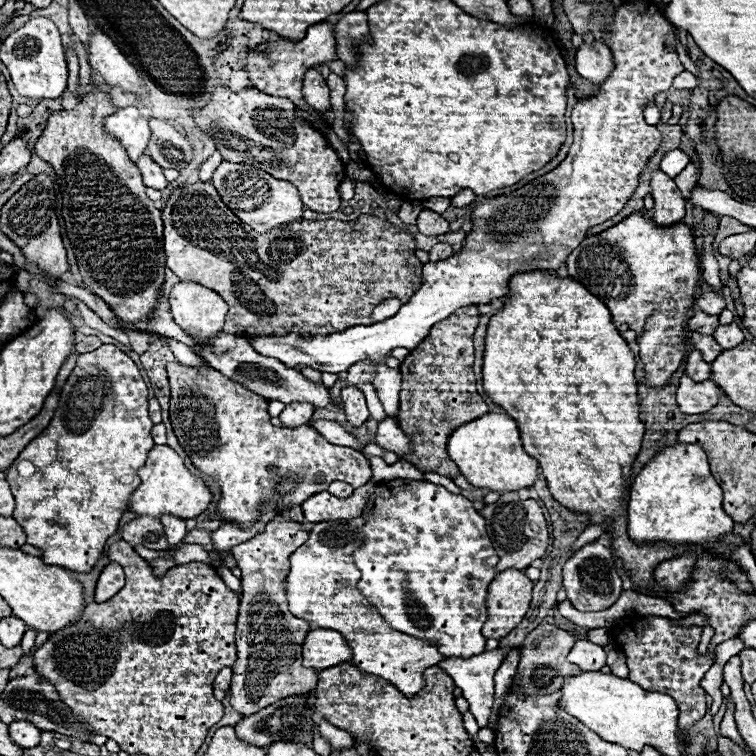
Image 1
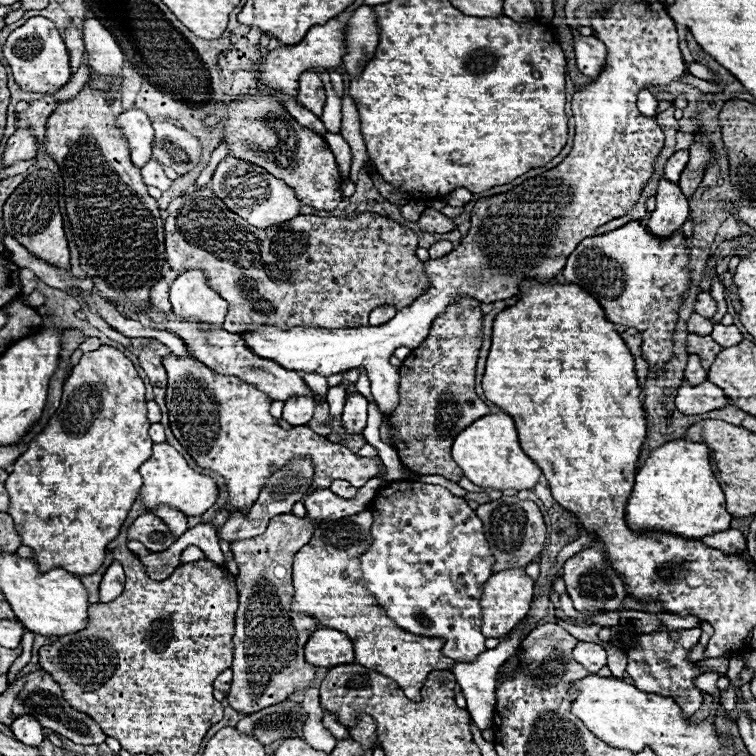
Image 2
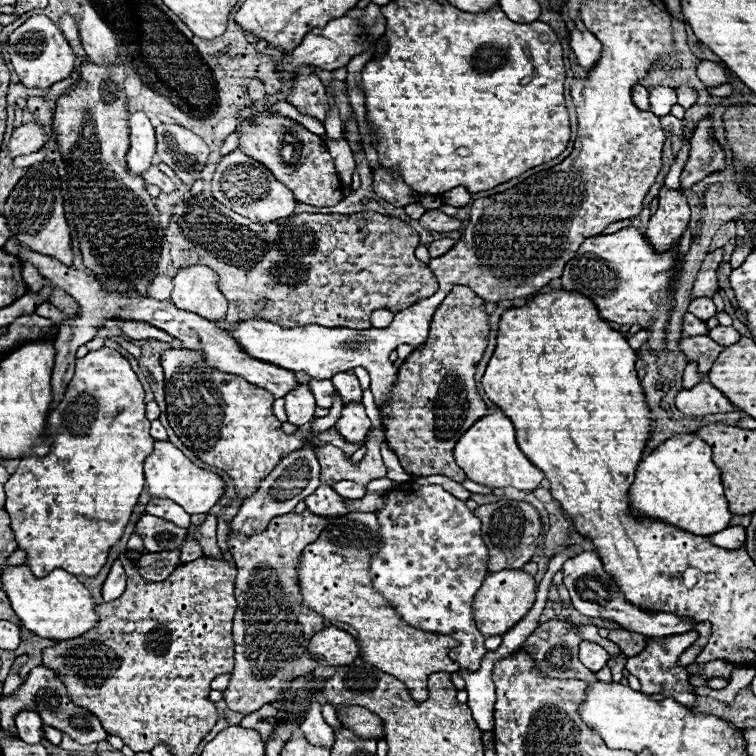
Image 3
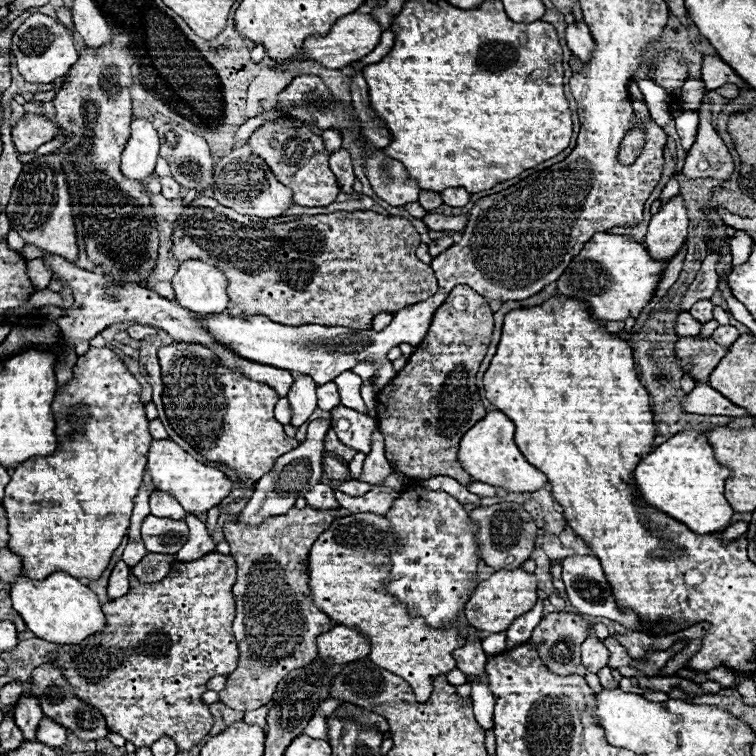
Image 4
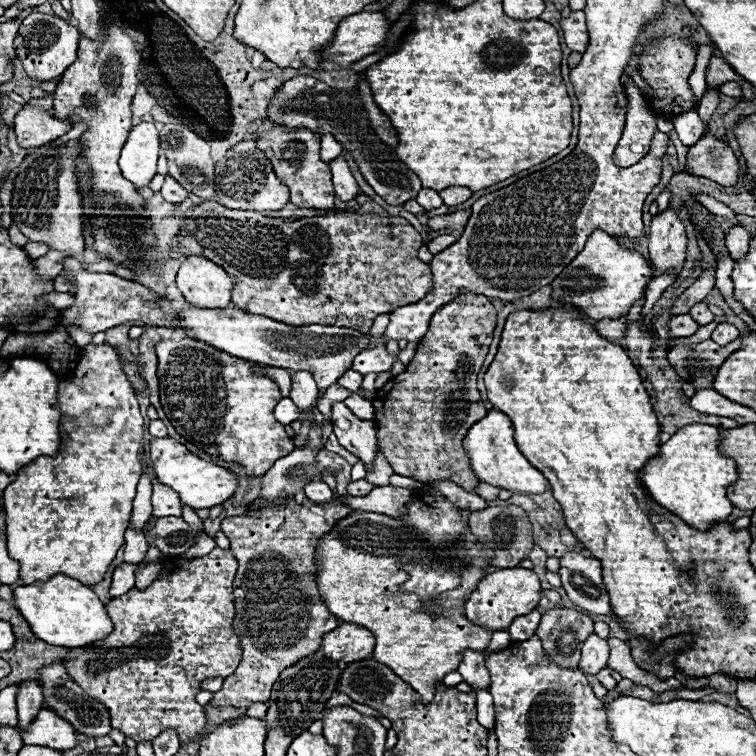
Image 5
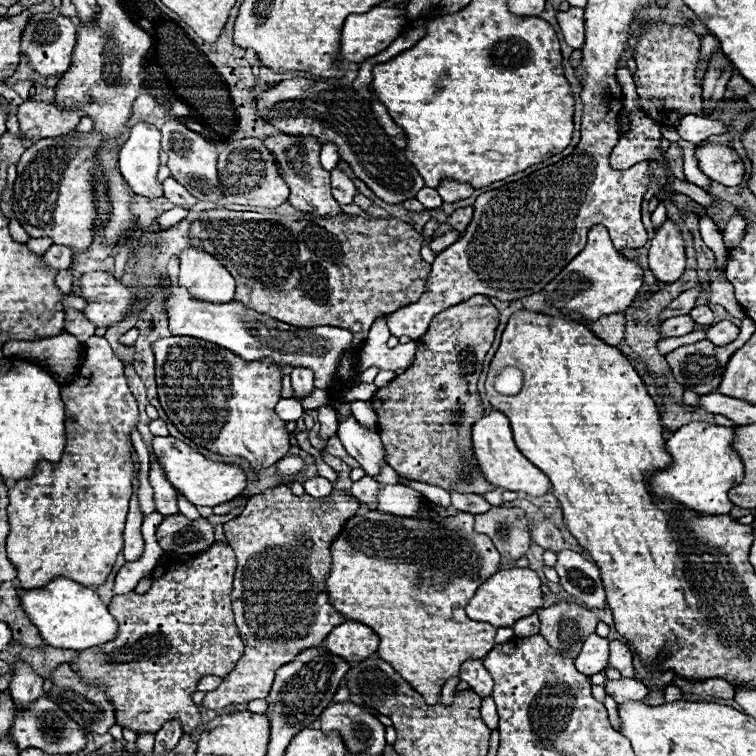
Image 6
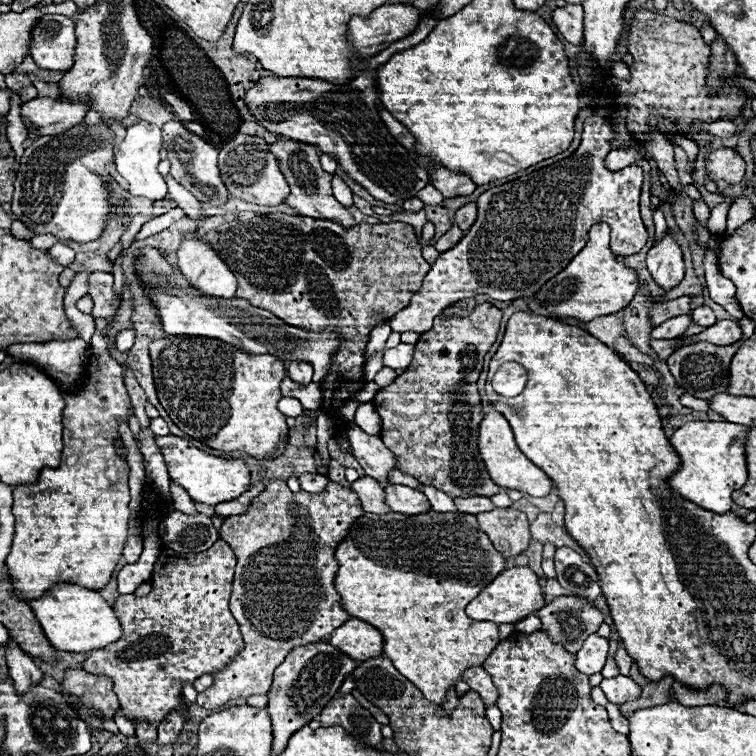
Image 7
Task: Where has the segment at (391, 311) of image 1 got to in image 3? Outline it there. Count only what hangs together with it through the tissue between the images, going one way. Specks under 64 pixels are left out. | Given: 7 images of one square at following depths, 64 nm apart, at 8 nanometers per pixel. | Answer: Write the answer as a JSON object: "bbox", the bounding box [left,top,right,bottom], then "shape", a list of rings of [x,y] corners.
{"bbox":[372,310,394,328],"shape":[[[378,310],[372,314],[372,326],[374,328],[386,328],[390,322],[392,322],[394,314],[392,312],[386,312],[386,310]]]}

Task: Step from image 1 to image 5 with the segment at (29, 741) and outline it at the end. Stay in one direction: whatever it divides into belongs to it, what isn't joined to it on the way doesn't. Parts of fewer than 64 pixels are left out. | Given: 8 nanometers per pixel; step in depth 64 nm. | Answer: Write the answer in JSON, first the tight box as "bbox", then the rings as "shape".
{"bbox":[16,680,44,728],"shape":[[[36,680],[18,682],[16,706],[18,706],[18,726],[20,728],[26,728],[34,720],[42,700],[44,700],[42,688],[40,688],[40,684]]]}

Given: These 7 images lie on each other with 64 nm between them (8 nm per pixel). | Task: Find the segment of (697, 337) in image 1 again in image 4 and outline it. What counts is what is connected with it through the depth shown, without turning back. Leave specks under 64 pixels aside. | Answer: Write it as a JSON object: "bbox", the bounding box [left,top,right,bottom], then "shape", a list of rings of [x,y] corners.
{"bbox":[674,338,730,384],"shape":[[[680,338],[674,348],[674,358],[678,360],[682,372],[690,374],[696,384],[706,384],[712,370],[726,356],[730,346],[718,346],[714,340]]]}

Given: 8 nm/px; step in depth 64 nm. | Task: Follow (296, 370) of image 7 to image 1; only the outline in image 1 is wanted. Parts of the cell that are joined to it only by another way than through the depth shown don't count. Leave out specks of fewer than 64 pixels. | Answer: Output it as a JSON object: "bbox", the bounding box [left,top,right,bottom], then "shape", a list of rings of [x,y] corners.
{"bbox":[280,402,314,428],"shape":[[[292,402],[292,404],[286,404],[286,408],[280,414],[280,420],[282,420],[284,426],[296,428],[296,426],[308,424],[310,418],[312,418],[312,412],[314,412],[312,404],[308,404],[308,402]]]}

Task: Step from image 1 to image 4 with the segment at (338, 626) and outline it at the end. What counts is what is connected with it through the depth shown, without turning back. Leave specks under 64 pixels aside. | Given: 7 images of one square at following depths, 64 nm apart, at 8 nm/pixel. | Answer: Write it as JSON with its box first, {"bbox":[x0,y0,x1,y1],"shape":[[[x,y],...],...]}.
{"bbox":[308,512,464,702],"shape":[[[358,512],[344,518],[338,518],[332,522],[332,526],[320,534],[320,538],[314,542],[310,556],[308,556],[308,576],[310,576],[310,588],[314,596],[314,604],[328,614],[334,624],[344,624],[350,628],[356,628],[364,632],[370,638],[370,660],[390,670],[392,674],[404,678],[414,694],[416,700],[428,702],[432,694],[432,682],[440,674],[448,674],[456,668],[456,660],[452,658],[452,652],[464,644],[464,636],[456,628],[430,628],[422,618],[410,616],[406,606],[398,602],[396,596],[388,594],[386,580],[390,570],[390,552],[392,544],[396,542],[396,536],[390,530],[390,522],[384,516],[370,514],[370,512]]]}

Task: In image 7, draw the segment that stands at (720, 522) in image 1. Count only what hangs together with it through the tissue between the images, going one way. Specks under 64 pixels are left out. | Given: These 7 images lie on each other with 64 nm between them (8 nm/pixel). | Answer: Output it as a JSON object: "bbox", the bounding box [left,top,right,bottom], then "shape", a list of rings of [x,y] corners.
{"bbox":[668,422,750,514],"shape":[[[686,422],[670,438],[674,450],[682,460],[682,466],[668,480],[668,484],[678,494],[682,494],[684,498],[692,500],[694,504],[710,512],[716,514],[730,512],[734,504],[732,492],[742,488],[748,476],[746,454],[744,454],[748,430],[750,430],[748,426],[732,424],[732,422]]]}

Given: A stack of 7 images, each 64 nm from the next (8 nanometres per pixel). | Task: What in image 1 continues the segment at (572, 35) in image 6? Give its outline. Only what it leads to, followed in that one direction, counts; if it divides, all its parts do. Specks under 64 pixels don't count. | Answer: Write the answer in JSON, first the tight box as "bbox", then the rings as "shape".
{"bbox":[576,40,614,84],"shape":[[[596,40],[592,44],[582,42],[582,46],[576,50],[576,70],[592,84],[600,84],[602,80],[606,80],[612,68],[614,68],[612,54],[604,42]]]}

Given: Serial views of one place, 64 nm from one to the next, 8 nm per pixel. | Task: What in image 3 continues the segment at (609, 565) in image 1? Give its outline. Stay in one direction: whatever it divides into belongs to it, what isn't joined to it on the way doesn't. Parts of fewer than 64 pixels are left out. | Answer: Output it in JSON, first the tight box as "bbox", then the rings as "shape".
{"bbox":[562,552,696,638],"shape":[[[582,552],[574,558],[568,558],[564,562],[562,572],[564,572],[564,586],[570,592],[574,608],[578,612],[590,616],[590,618],[608,618],[608,620],[618,622],[624,630],[638,632],[638,634],[644,634],[644,636],[654,636],[654,638],[690,632],[696,624],[688,618],[678,618],[678,616],[672,616],[672,614],[648,614],[648,612],[636,610],[636,606],[630,606],[628,602],[624,602],[616,582],[602,570],[602,562],[600,562],[596,552]]]}

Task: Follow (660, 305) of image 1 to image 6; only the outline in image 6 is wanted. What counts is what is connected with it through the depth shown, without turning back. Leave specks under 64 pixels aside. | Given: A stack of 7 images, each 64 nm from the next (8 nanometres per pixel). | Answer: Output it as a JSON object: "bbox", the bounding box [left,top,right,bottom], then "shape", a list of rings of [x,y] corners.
{"bbox":[544,224,642,320],"shape":[[[598,224],[588,232],[588,244],[584,246],[584,250],[552,282],[546,284],[544,296],[560,310],[576,312],[586,320],[598,320],[600,316],[626,310],[642,288],[642,282],[642,268],[616,252],[610,242],[608,230]]]}

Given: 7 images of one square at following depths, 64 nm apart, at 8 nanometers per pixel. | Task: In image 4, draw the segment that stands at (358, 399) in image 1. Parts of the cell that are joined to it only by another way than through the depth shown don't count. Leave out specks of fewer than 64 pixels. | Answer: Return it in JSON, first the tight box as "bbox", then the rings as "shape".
{"bbox":[332,404,376,456],"shape":[[[338,404],[332,410],[332,430],[338,434],[342,444],[368,456],[372,450],[372,432],[376,430],[376,420]]]}

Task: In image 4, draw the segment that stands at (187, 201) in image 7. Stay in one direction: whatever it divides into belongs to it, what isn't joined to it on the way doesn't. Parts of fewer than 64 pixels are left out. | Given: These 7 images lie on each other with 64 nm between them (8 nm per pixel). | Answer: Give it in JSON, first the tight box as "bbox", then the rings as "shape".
{"bbox":[150,174,184,200],"shape":[[[152,174],[150,178],[158,178],[158,180],[160,180],[160,184],[162,184],[162,196],[164,196],[164,198],[170,198],[170,200],[182,198],[184,190],[182,190],[182,186],[180,186],[174,178],[170,178],[170,176],[160,178],[160,176],[156,176],[156,174]]]}

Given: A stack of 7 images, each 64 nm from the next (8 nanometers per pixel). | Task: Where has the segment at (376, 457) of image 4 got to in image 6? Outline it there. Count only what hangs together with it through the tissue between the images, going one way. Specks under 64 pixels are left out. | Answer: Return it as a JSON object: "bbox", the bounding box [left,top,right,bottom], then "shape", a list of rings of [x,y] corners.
{"bbox":[376,466,404,486],"shape":[[[384,466],[384,468],[382,468],[382,472],[376,476],[376,480],[380,480],[380,484],[382,484],[382,486],[386,486],[386,484],[400,484],[404,478],[400,478],[400,476],[398,476],[398,472],[396,472],[396,470],[392,470],[390,466]]]}

